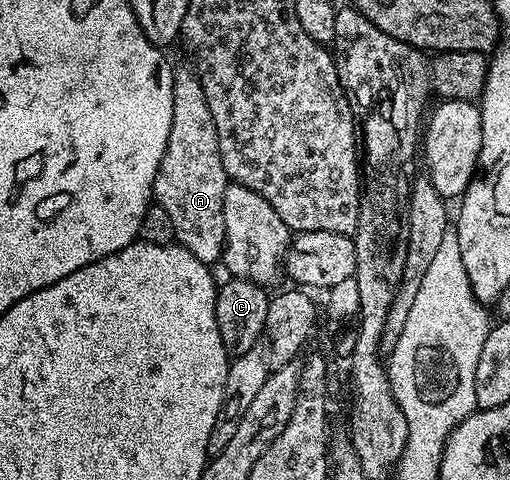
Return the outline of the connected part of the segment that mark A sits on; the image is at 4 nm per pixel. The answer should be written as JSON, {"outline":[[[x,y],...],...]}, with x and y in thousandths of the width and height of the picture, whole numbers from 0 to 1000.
{"outline":[[[349,138],[339,152],[339,217],[335,219],[335,277],[327,285],[327,310],[320,319],[320,335],[312,335],[312,352],[304,360],[304,377],[300,379],[300,415],[306,429],[316,431],[327,444],[327,452],[335,452],[335,469],[339,471],[341,500],[353,513],[365,515],[382,535],[390,535],[390,544],[416,550],[431,542],[441,527],[441,471],[437,469],[437,402],[451,385],[451,369],[437,352],[437,335],[429,319],[429,285],[422,277],[422,252],[414,244],[414,225],[406,219],[406,194],[398,194],[398,177],[390,169],[384,148],[376,138]]]}

